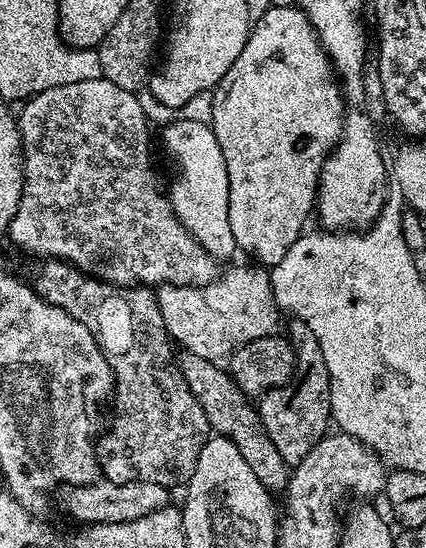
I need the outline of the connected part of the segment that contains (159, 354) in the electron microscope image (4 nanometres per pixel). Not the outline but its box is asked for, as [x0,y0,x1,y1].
[34,259,210,489]

